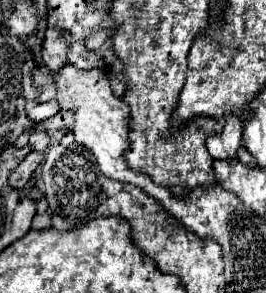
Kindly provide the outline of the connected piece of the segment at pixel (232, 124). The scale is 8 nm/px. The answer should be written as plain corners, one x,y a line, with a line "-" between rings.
225,118
221,140
223,140
223,148
229,154
229,160
237,160
237,148
241,146
241,132
243,132
243,126
239,118

